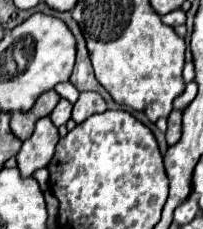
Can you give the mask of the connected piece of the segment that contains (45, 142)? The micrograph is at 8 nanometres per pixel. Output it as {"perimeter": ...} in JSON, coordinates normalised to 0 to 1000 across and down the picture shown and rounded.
{"perimeter":[[[212,511],[202,528],[182,528],[163,590],[113,616],[113,642],[84,668],[84,729],[103,747],[103,773],[143,773],[182,738],[232,729],[261,694],[291,607],[291,572],[261,546],[251,511]]]}

